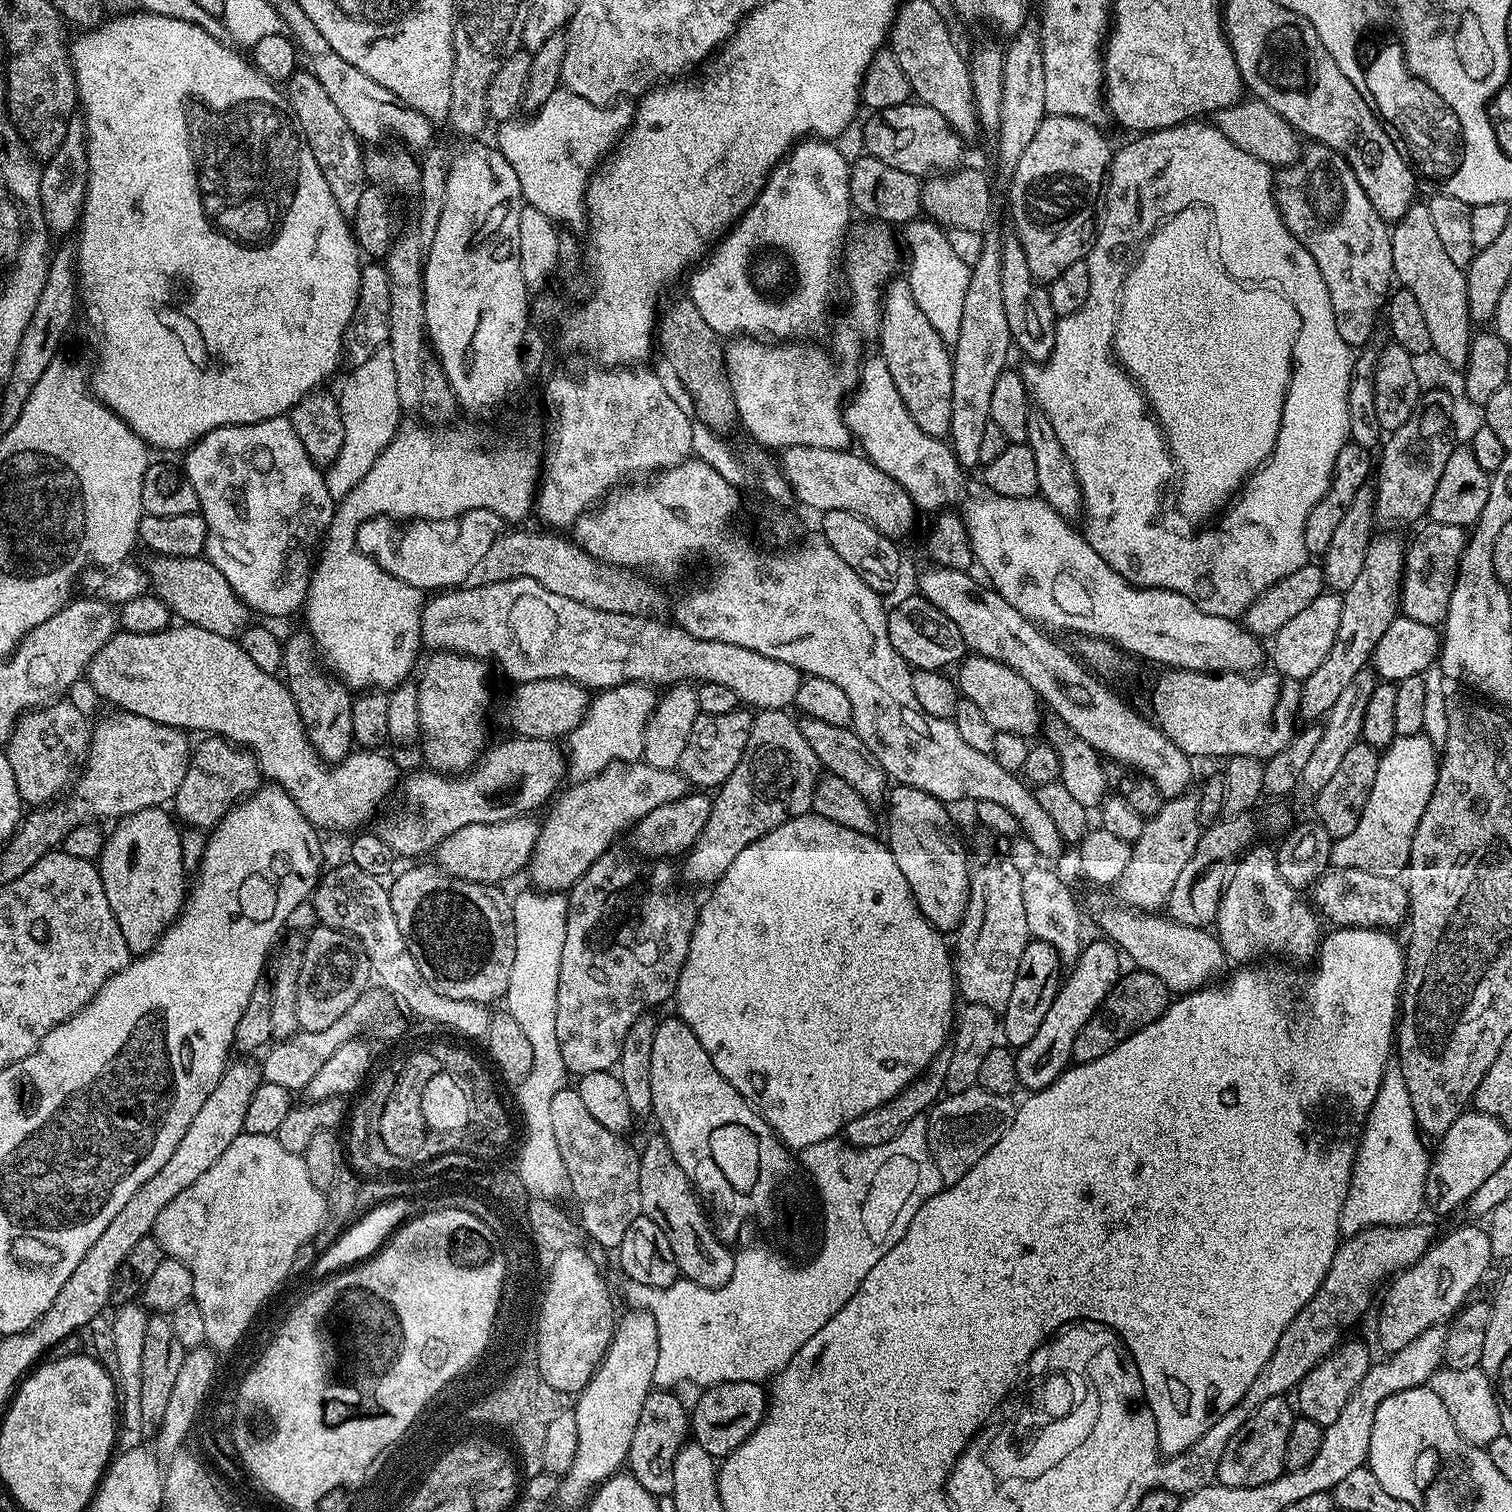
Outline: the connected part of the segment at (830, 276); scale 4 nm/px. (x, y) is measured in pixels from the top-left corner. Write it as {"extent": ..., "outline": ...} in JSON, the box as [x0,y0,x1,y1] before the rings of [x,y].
{"extent":[687,138,854,342],"outline":[[[819,138],[801,140],[773,168],[752,207],[728,229],[703,263],[687,277],[687,295],[694,306],[698,306],[698,314],[702,314],[722,338],[743,334],[748,338],[788,342],[800,338],[808,328],[808,320],[823,318],[836,292],[836,275],[842,272],[842,253],[850,232],[848,223],[854,217],[848,173],[850,160],[836,146]]]}

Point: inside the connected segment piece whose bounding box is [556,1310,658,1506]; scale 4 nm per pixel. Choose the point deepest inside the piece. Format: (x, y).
(607, 1409)

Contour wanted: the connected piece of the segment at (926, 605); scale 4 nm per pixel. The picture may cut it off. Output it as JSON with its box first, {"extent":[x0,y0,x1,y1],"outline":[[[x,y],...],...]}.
{"extent":[888,594,966,670],"outline":[[[913,594],[898,601],[896,605],[891,605],[888,614],[888,637],[890,646],[894,646],[894,650],[898,650],[898,654],[902,654],[904,661],[913,669],[944,670],[947,669],[947,664],[955,665],[966,655],[966,645],[958,626],[954,626],[954,622],[950,622],[950,618],[942,614],[938,606],[919,594]]]}

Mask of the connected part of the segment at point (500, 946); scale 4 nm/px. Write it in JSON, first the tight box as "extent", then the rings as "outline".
{"extent":[388,864,514,1006],"outline":[[[428,864],[408,868],[398,876],[388,888],[390,902],[394,906],[394,918],[398,918],[398,927],[402,929],[402,938],[406,938],[406,946],[410,946],[414,962],[418,962],[418,970],[422,970],[422,978],[426,978],[426,982],[438,990],[438,994],[446,994],[446,998],[487,1006],[492,1004],[491,1000],[503,1001],[508,995],[510,970],[514,966],[511,899],[507,895],[504,897],[499,887],[455,880],[439,867],[431,868]]]}

